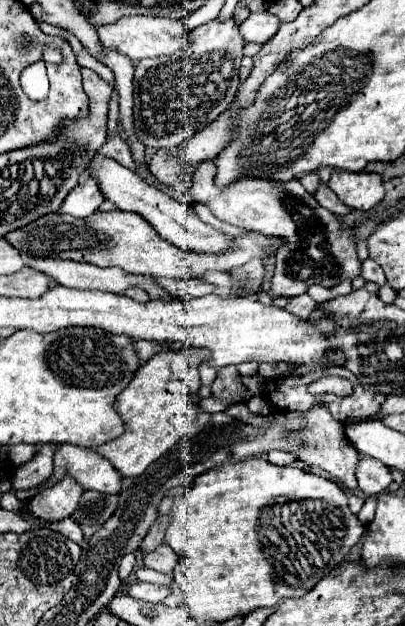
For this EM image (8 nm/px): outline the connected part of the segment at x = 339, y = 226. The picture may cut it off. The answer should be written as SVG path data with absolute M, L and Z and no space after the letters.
M205 161L197 167L197 173L193 177L193 197L207 205L215 217L221 221L227 221L231 225L243 227L247 231L261 233L269 239L281 239L285 241L285 247L277 249L277 265L275 265L275 275L271 279L271 295L283 295L283 297L295 297L307 293L307 289L315 283L325 285L325 287L335 287L345 279L355 279L361 275L361 261L357 257L357 247L355 247L355 229L345 223L341 223L331 211L323 209L313 195L309 195L299 181L287 181L277 185L277 181L237 181L237 185L231 185L229 189L217 189L213 183L215 177L215 163Z

